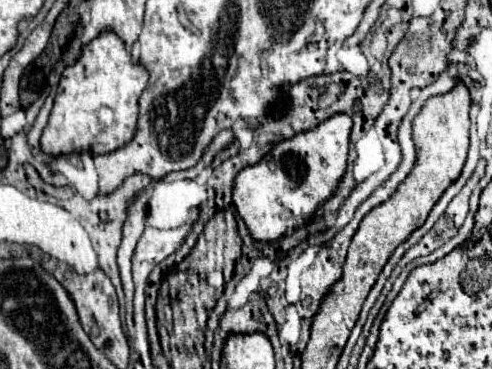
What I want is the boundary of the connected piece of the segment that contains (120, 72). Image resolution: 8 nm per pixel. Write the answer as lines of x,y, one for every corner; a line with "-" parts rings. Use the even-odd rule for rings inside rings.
102,29
88,45
82,47
76,63
62,71
54,107
40,145
48,155
62,153
110,153
126,145
136,131
138,97
148,83
148,71
134,63
124,41
110,29

